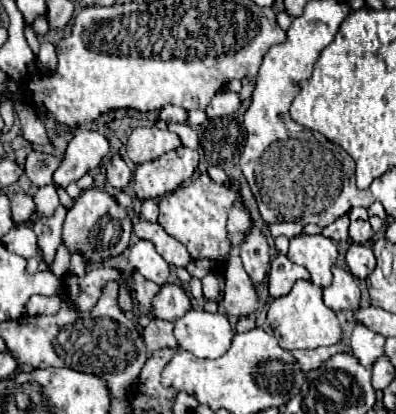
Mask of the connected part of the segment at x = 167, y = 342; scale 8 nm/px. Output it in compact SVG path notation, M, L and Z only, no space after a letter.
M153 318L151 324L143 330L143 340L147 346L147 356L151 358L155 350L163 348L177 348L177 340L173 338L173 324L165 320Z

